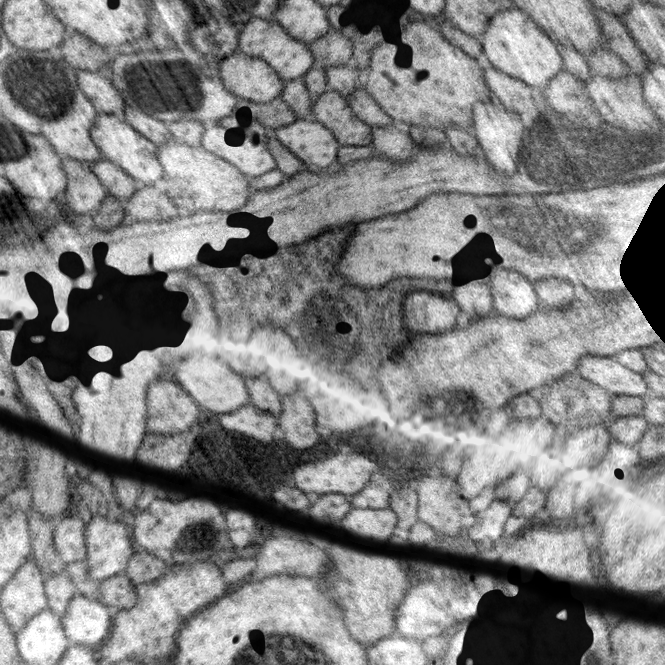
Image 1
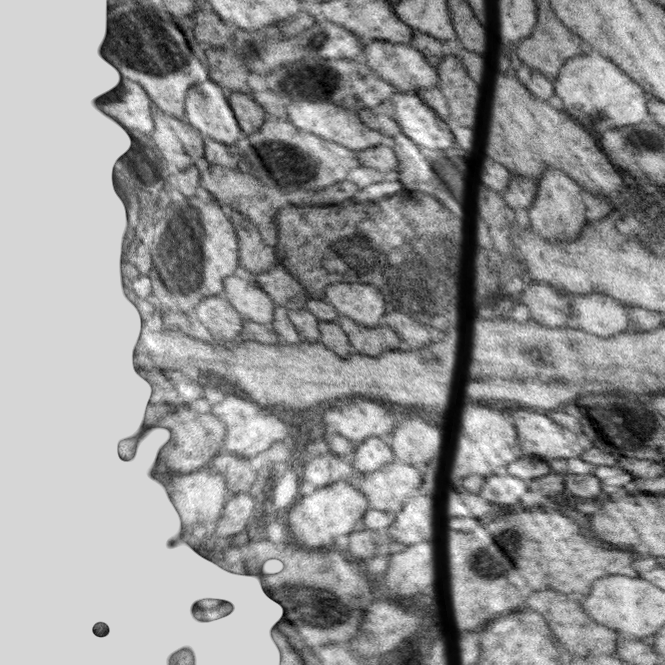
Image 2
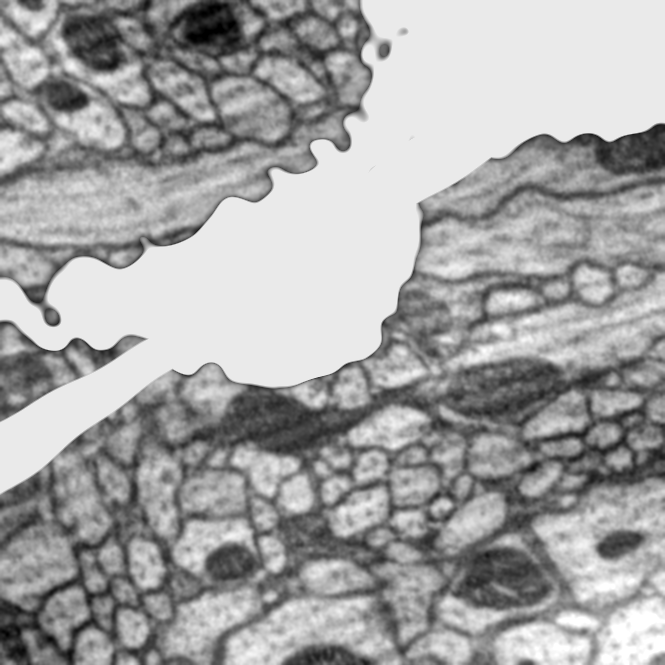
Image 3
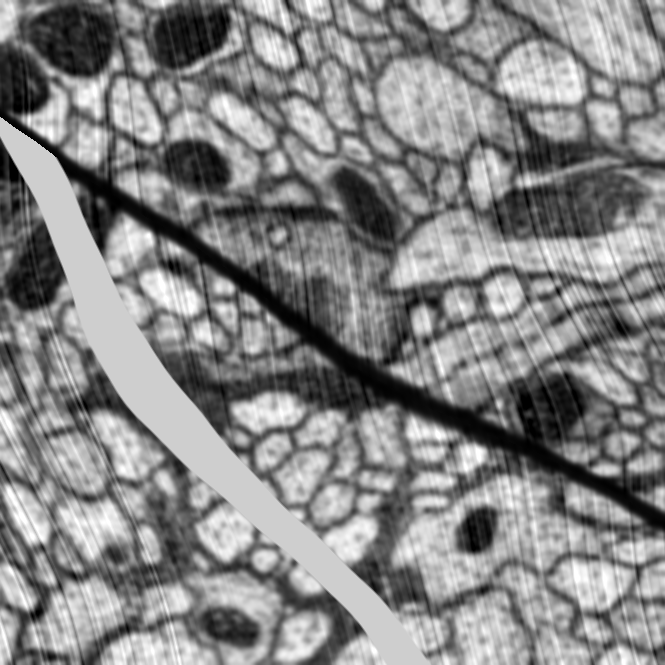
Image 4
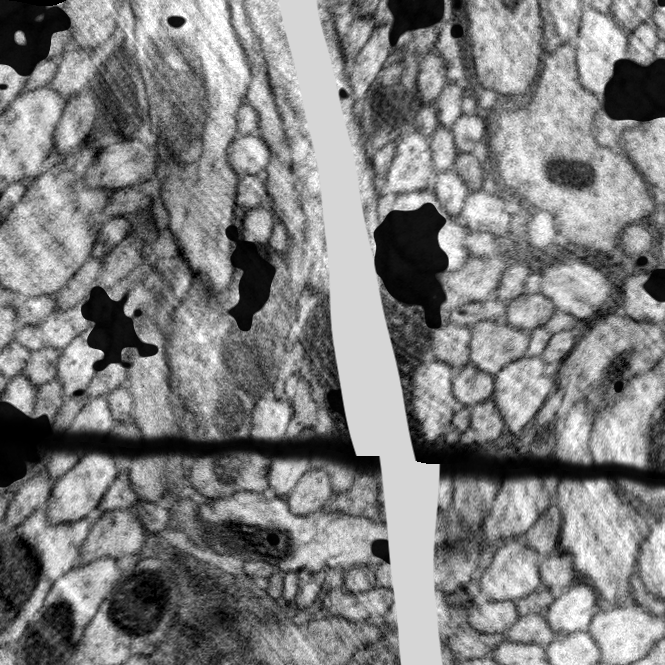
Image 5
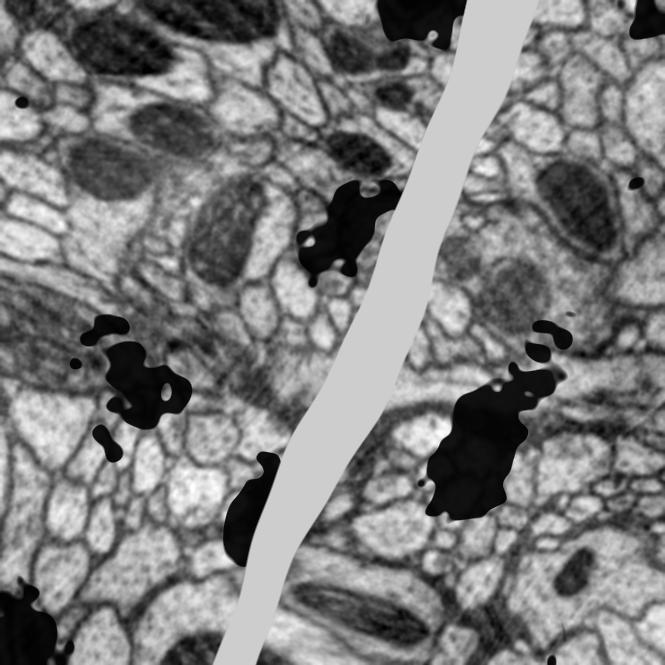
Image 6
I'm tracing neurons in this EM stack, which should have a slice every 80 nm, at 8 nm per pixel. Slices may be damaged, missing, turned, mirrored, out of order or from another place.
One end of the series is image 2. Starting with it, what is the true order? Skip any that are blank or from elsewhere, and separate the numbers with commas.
2, 6, 4, 5, 1, 3

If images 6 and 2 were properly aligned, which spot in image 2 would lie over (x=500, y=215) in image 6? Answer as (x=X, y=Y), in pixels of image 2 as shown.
(x=399, y=206)

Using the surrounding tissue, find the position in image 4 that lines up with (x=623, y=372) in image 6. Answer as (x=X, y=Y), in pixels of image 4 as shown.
(x=425, y=359)

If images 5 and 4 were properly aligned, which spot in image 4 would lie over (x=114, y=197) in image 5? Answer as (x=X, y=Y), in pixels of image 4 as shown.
(x=462, y=162)

